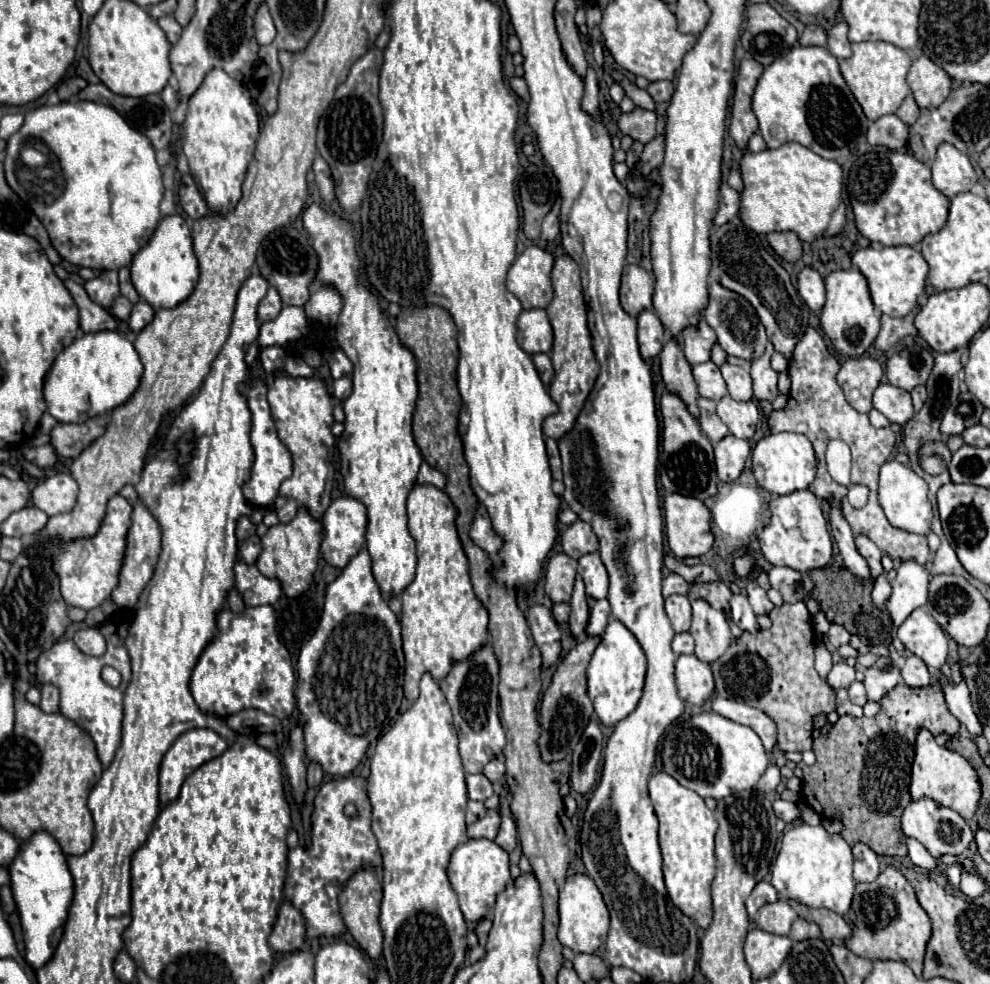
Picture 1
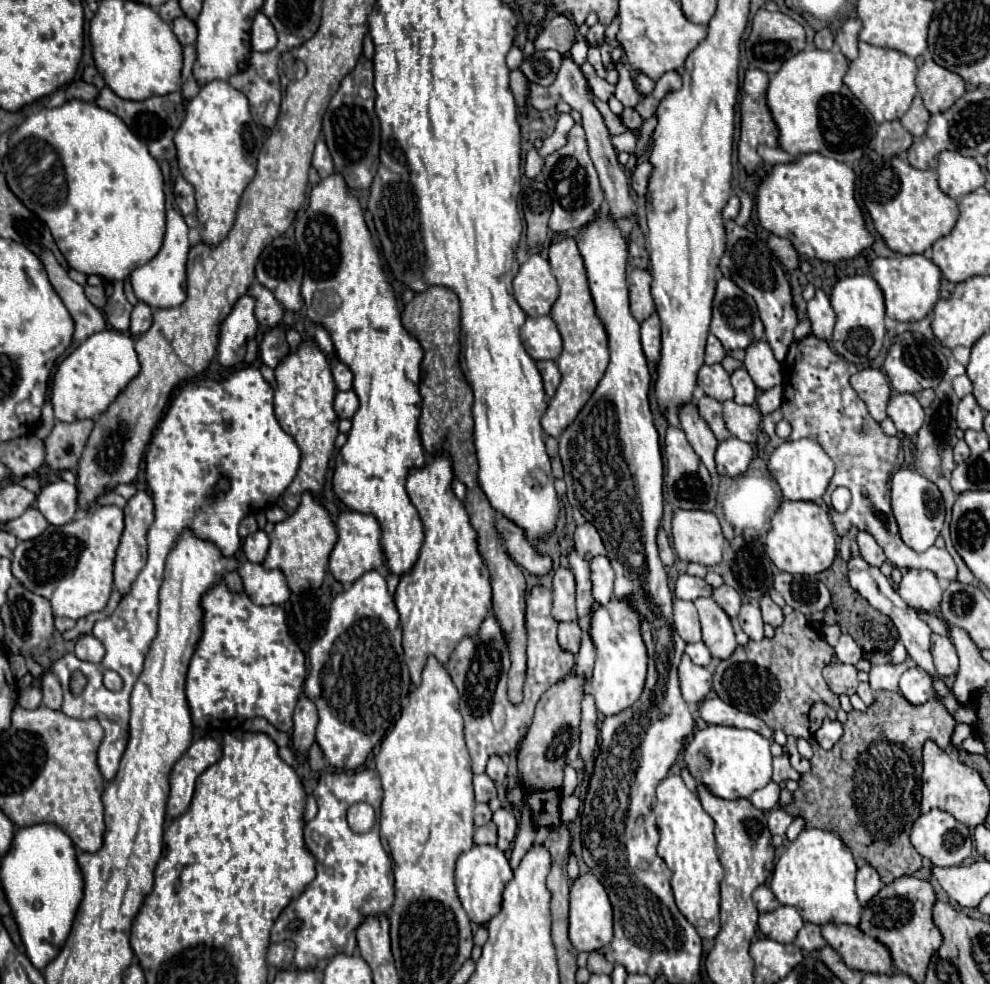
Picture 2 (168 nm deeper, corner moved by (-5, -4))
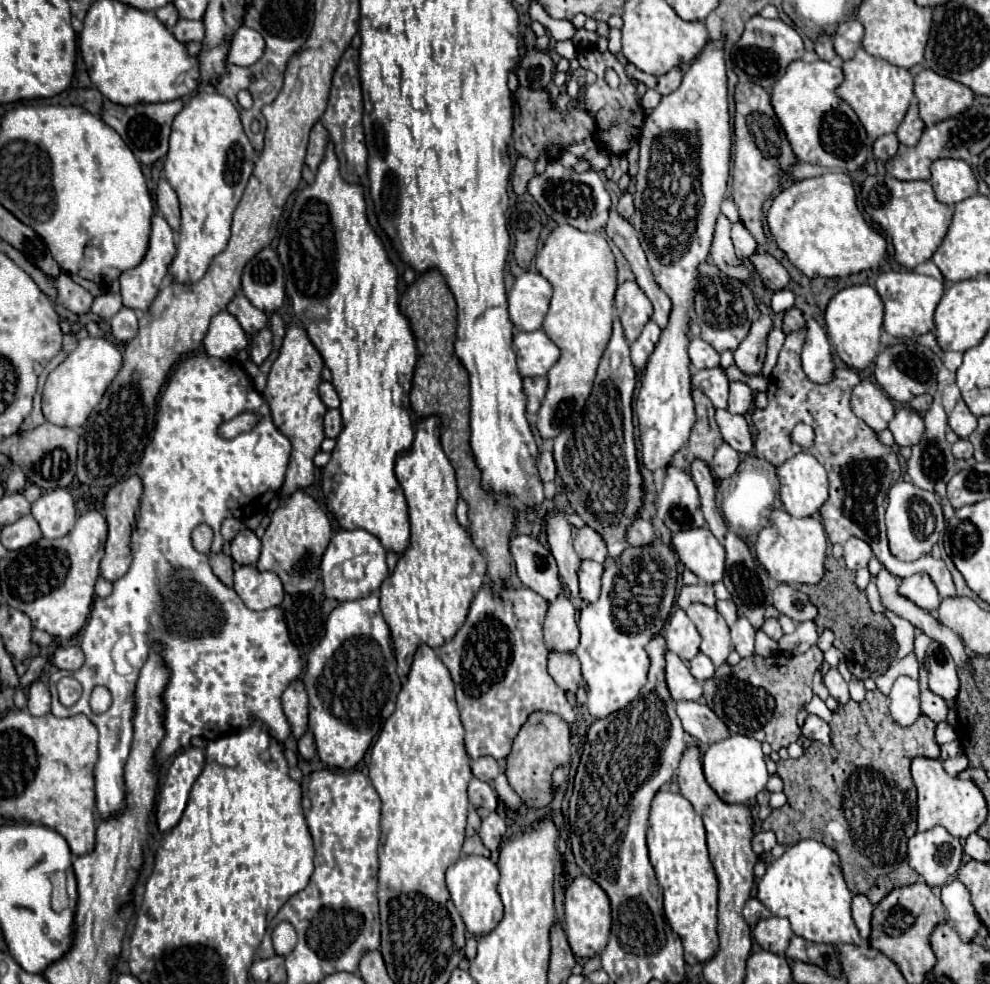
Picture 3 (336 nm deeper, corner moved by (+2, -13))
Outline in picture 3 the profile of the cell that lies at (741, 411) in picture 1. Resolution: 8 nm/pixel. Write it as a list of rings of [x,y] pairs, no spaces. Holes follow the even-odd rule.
[[[717,409],[715,421],[721,429],[725,443],[729,443],[739,453],[751,453],[753,439],[751,439],[751,433],[743,415],[733,415],[727,409]]]

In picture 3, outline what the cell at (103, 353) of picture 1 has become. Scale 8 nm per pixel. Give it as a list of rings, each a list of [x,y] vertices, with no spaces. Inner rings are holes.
[[[99,337],[79,339],[77,347],[67,355],[67,359],[47,375],[41,403],[45,419],[59,427],[79,429],[89,417],[89,413],[99,405],[105,389],[119,373],[121,363],[121,351],[111,341]]]

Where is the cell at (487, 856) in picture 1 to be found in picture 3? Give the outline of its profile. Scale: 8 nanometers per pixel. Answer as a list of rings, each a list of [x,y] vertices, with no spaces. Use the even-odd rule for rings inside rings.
[[[467,855],[467,857],[461,857],[459,861],[455,861],[447,869],[447,889],[471,935],[485,935],[485,933],[493,931],[497,927],[497,923],[503,919],[503,903],[501,903],[501,897],[497,891],[497,883],[499,883],[499,869],[487,857]]]

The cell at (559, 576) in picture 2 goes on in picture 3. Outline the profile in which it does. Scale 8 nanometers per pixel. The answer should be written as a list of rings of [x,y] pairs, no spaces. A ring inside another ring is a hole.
[[[565,595],[557,597],[557,601],[549,605],[543,631],[545,631],[545,645],[549,651],[569,655],[575,653],[579,645],[579,627],[575,607],[569,603]]]

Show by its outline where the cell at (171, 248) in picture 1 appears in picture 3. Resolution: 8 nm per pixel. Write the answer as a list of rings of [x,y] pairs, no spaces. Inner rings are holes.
[[[153,215],[151,217],[151,235],[149,235],[149,247],[147,247],[147,253],[143,257],[143,261],[133,267],[133,269],[127,269],[121,273],[119,277],[119,283],[121,283],[121,297],[123,297],[123,305],[129,307],[129,309],[135,309],[135,311],[147,311],[151,301],[157,297],[159,293],[159,285],[163,281],[163,277],[167,275],[167,265],[173,261],[175,257],[175,237],[173,237],[173,231],[171,227],[167,225],[167,221],[161,217],[161,215]]]

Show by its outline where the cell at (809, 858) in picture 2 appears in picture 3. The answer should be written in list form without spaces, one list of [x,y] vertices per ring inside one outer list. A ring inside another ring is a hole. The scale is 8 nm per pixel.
[[[803,839],[767,865],[763,879],[757,885],[757,899],[777,917],[787,917],[795,935],[831,945],[861,945],[859,931],[851,917],[853,893],[847,889],[841,875],[839,857],[827,845],[815,839]]]

